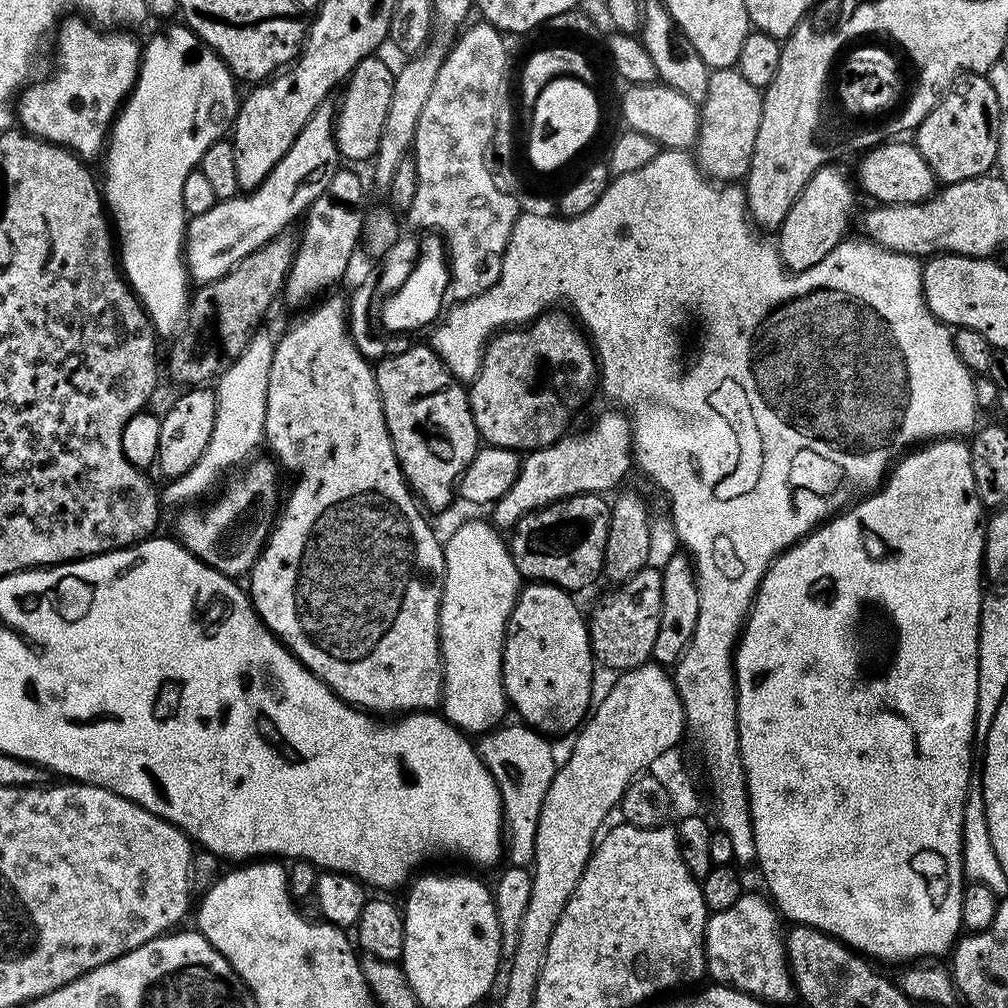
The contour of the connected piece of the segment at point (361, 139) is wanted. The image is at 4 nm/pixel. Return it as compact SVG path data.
M379 55L365 56L358 62L358 66L348 77L343 85L344 97L340 100L340 109L334 112L334 131L336 134L336 148L345 161L368 160L371 161L378 150L378 142L382 138L382 130L386 122L386 110L390 108L390 94L392 93L393 69L388 69L384 60L379 60Z

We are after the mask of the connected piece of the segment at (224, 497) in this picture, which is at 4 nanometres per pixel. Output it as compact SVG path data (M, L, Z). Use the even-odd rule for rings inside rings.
M272 458L256 459L249 459L239 471L232 474L237 476L227 477L228 485L221 490L220 497L213 504L208 504L205 508L184 506L179 509L181 512L176 520L175 535L184 549L224 576L240 578L243 572L244 575L251 573L256 559L264 551L264 544L278 516L277 461Z

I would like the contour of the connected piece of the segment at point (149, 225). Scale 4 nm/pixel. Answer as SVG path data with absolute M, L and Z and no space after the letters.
M177 22L154 33L148 44L146 40L136 83L106 137L102 199L118 237L118 262L161 337L171 337L181 327L190 303L190 277L182 255L186 235L182 182L211 144L225 139L231 129L238 111L236 87L238 81L223 60Z

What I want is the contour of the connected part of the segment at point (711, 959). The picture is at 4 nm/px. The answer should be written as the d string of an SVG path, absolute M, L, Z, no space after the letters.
M745 894L734 902L734 906L730 906L730 910L709 915L704 931L704 957L708 963L706 972L716 979L713 981L717 985L736 988L769 1005L784 1004L794 996L788 953L784 951L785 933L782 928L780 932L782 920L777 909L761 896Z

